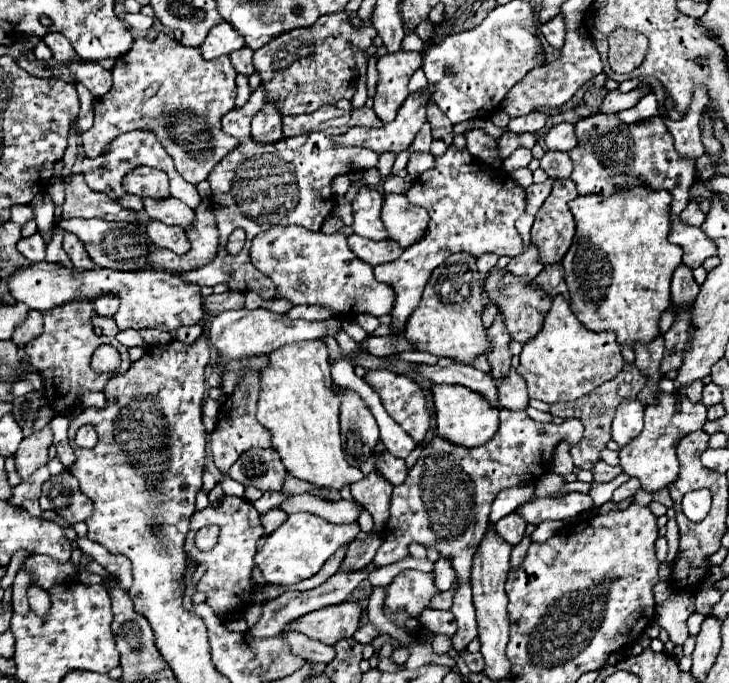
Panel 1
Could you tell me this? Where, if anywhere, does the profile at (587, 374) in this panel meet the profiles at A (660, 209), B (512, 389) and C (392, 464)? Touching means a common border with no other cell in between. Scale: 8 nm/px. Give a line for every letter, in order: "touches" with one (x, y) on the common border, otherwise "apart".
A: touches (589, 328)
B: touches (526, 383)
C: apart

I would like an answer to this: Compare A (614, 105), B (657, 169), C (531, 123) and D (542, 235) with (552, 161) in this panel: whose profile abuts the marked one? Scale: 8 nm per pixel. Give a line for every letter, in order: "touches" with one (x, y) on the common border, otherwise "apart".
A: apart
B: touches (571, 164)
C: apart
D: touches (561, 179)

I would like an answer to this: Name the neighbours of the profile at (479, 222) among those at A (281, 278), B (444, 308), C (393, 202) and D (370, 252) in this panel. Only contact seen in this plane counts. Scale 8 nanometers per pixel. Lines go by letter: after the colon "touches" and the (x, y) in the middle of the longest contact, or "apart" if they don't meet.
A: touches (386, 284)
B: touches (428, 279)
C: touches (425, 226)
D: touches (390, 260)

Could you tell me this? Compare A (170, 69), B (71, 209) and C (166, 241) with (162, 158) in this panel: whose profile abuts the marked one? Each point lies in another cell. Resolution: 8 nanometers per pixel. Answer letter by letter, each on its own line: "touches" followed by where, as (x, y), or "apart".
A: touches (133, 130)
B: touches (96, 190)
C: apart

